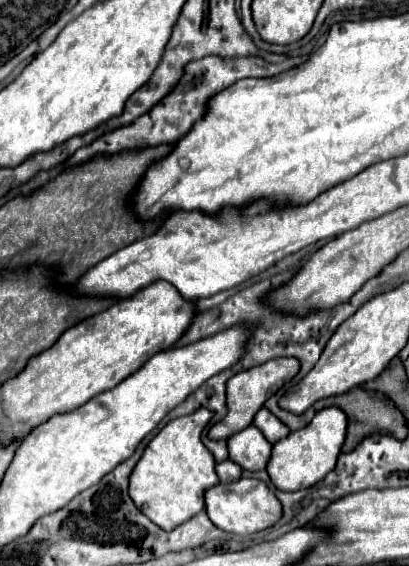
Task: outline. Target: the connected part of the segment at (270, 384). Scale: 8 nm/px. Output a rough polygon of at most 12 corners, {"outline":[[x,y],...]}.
{"outline":[[294,357],[272,359],[228,379],[228,415],[210,439],[246,429],[266,399],[300,371]]}

